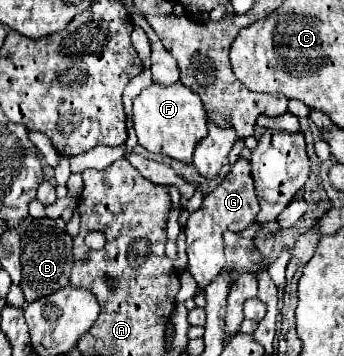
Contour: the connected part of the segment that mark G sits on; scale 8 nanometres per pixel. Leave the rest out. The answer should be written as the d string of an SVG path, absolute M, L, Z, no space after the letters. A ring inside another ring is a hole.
M239 157L233 169L217 185L217 189L207 193L207 197L203 199L203 205L197 211L193 211L187 219L185 235L187 235L189 271L195 277L199 287L205 287L207 283L211 283L225 269L223 233L247 229L259 213L259 201L255 199L255 181L251 179L249 167L251 167L249 161L245 157Z

